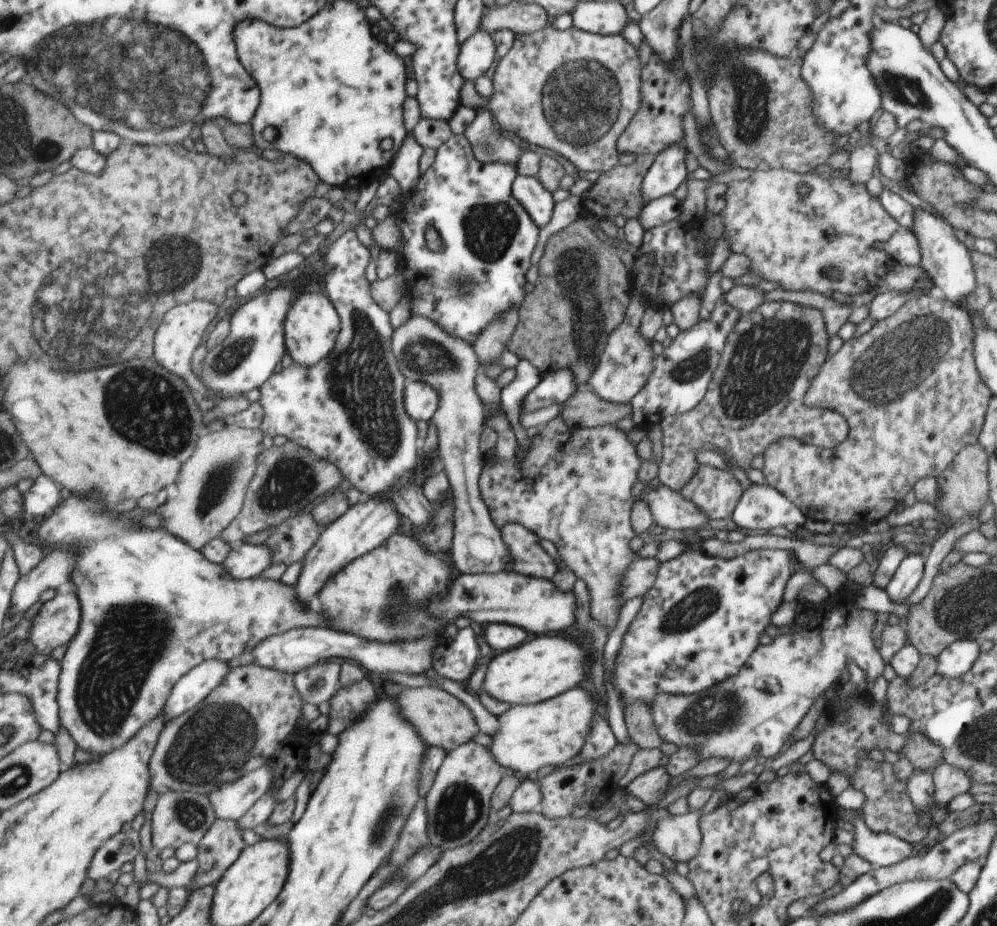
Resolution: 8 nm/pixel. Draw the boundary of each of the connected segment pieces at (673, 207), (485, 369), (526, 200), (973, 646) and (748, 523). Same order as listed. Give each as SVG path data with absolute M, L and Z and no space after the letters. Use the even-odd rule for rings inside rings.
M666 195L660 199L654 199L641 208L637 219L645 231L658 225L666 224L671 220L678 219L682 210L682 202L673 195Z
M514 307L513 311L502 315L494 324L490 324L488 332L482 334L482 340L476 339L471 344L476 353L480 372L486 374L490 380L497 378L506 370L499 363L502 353L508 348L508 342L516 330L521 317L521 310Z
M517 174L512 182L512 195L526 208L539 227L548 224L556 202L553 193L549 193L537 177Z
M972 639L957 640L937 656L937 673L943 677L961 678L972 668L980 654L980 643Z
M752 484L738 503L734 522L746 530L772 530L786 524L802 527L806 516L793 502L768 485Z

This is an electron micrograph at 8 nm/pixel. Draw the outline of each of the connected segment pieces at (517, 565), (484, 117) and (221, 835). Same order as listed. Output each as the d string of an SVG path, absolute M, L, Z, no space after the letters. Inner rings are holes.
M508 523L500 531L511 557L511 563L507 564L508 571L552 580L556 564L550 556L546 558L537 533L518 523Z
M489 107L476 109L474 122L466 129L466 136L472 144L473 154L482 163L512 163L515 167L522 150L514 140L502 136L502 129L491 122Z
M220 819L198 845L196 860L200 868L193 884L194 891L220 883L228 869L244 854L249 845L240 824L234 819Z

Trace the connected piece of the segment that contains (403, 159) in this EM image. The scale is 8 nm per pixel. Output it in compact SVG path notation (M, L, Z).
M413 130L407 131L406 140L394 155L392 168L388 173L397 180L405 195L415 189L421 177L418 171L418 161L422 156L422 152L424 152L424 148L418 144L413 135Z

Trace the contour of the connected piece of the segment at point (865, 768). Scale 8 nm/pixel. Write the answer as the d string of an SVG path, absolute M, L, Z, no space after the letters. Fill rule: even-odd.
M874 759L862 760L852 786L864 793L866 802L863 808L863 819L866 826L876 835L886 833L907 840L908 842L926 842L926 832L919 823L915 806L908 794L908 781L897 780L890 763L877 762Z

